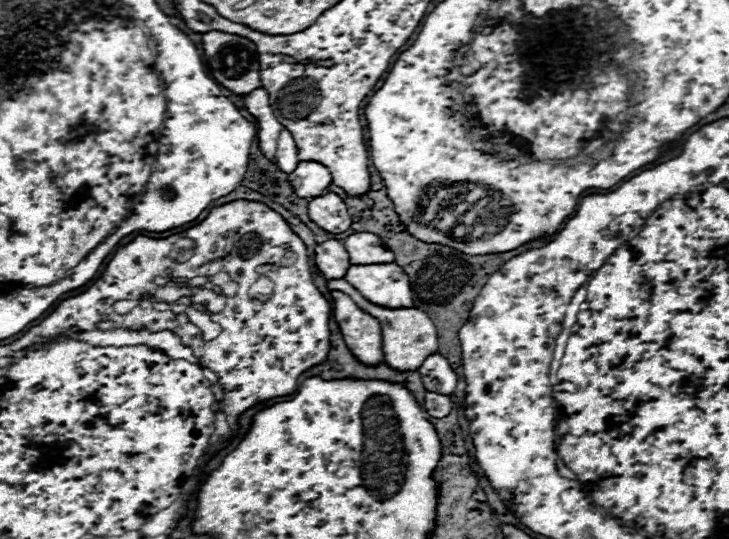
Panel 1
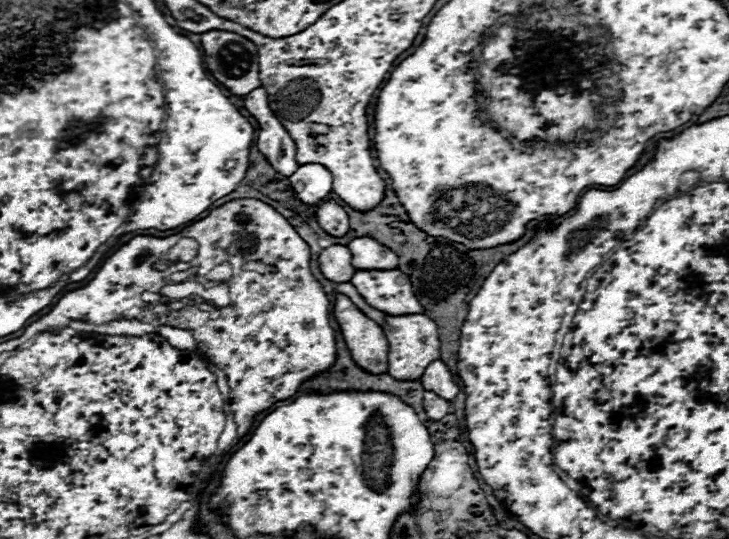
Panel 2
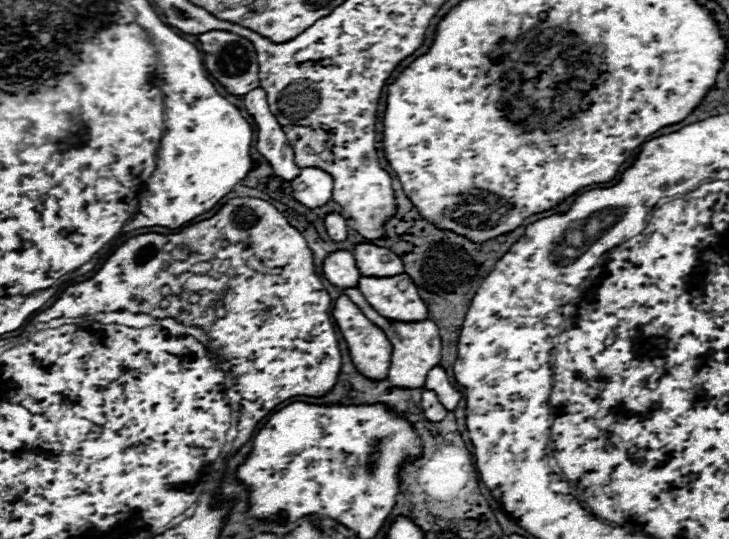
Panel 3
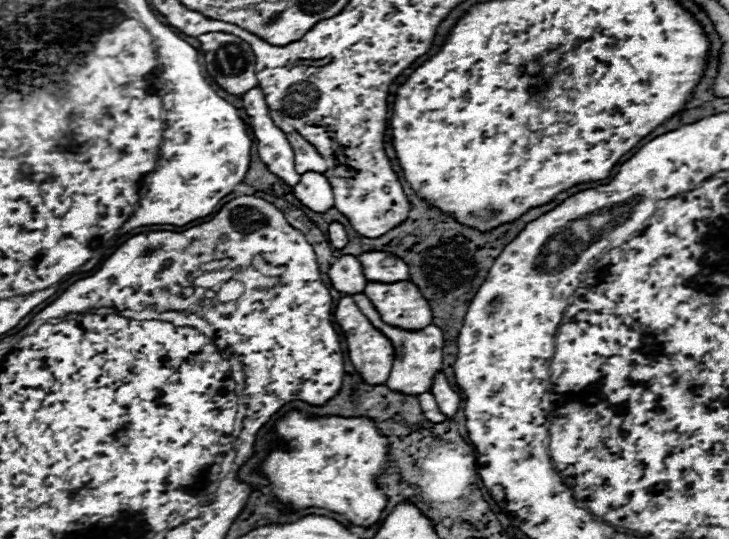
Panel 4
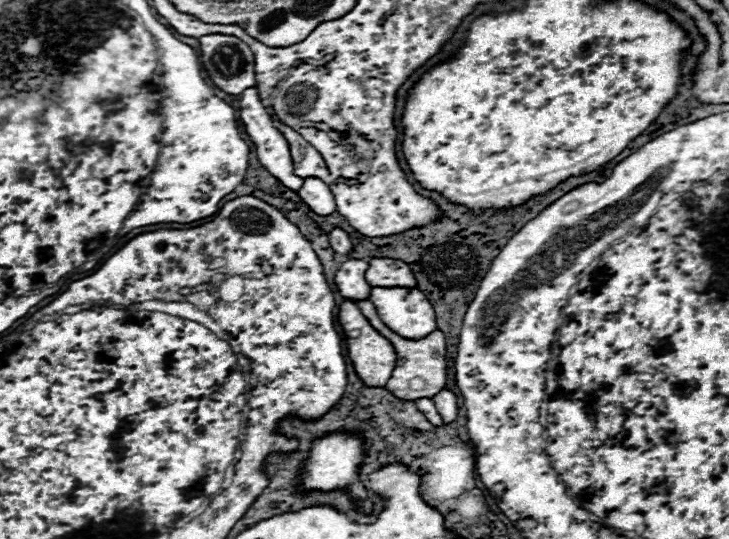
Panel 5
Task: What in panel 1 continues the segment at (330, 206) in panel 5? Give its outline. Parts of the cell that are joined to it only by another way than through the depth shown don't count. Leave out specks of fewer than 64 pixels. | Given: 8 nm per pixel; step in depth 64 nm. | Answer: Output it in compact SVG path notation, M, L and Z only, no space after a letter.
M312 160L300 162L298 168L290 174L290 184L300 198L312 198L322 194L330 182L330 172L322 164Z

